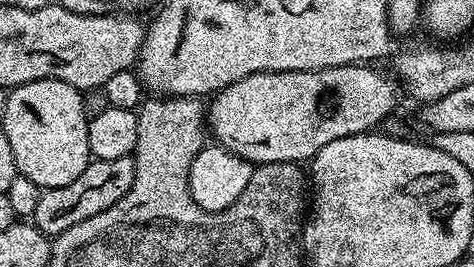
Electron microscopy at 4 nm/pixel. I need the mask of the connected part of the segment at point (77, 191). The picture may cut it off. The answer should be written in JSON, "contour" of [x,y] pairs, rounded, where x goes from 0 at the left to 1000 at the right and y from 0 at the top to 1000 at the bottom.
{"contour":[[[278,581],[249,588],[249,603],[215,603],[194,596],[186,625],[148,678],[148,693],[122,693],[86,712],[80,772],[63,809],[63,835],[99,888],[129,880],[148,843],[165,843],[165,828],[181,828],[181,813],[198,813],[198,798],[215,798],[215,783],[232,783],[241,753],[257,753],[266,738],[266,708],[283,693],[285,592]]]}

